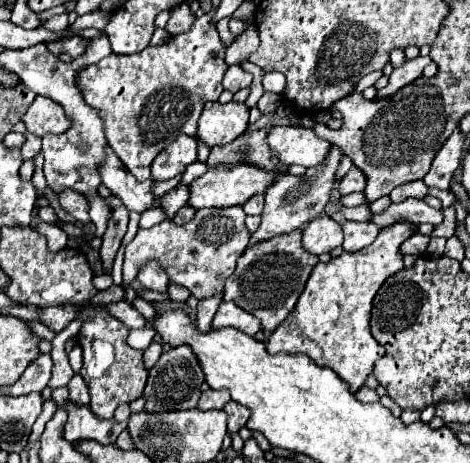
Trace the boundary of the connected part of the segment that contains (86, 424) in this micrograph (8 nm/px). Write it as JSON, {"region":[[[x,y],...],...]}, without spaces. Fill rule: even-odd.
{"region":[[[68,403],[68,421],[64,427],[64,439],[70,443],[78,443],[78,439],[92,439],[96,443],[112,445],[116,437],[126,429],[126,421],[118,423],[114,419],[98,419],[92,415],[88,407],[76,407]]]}

